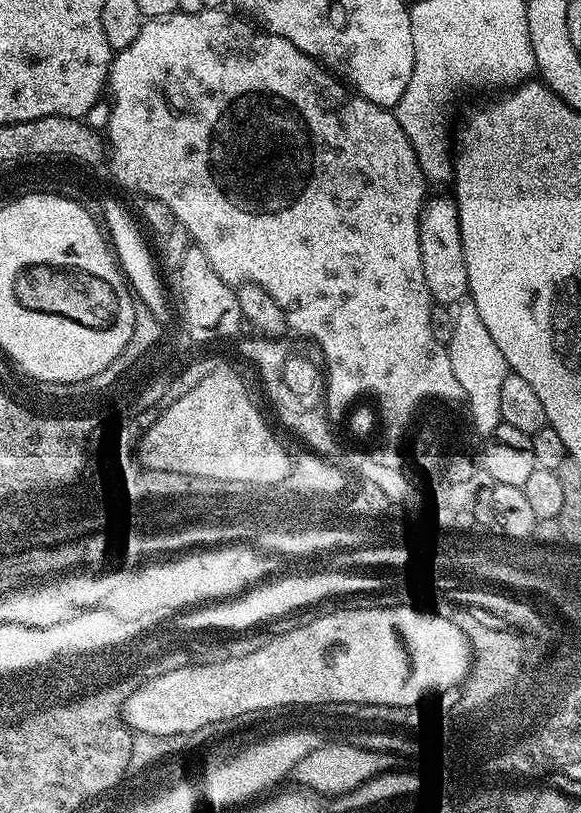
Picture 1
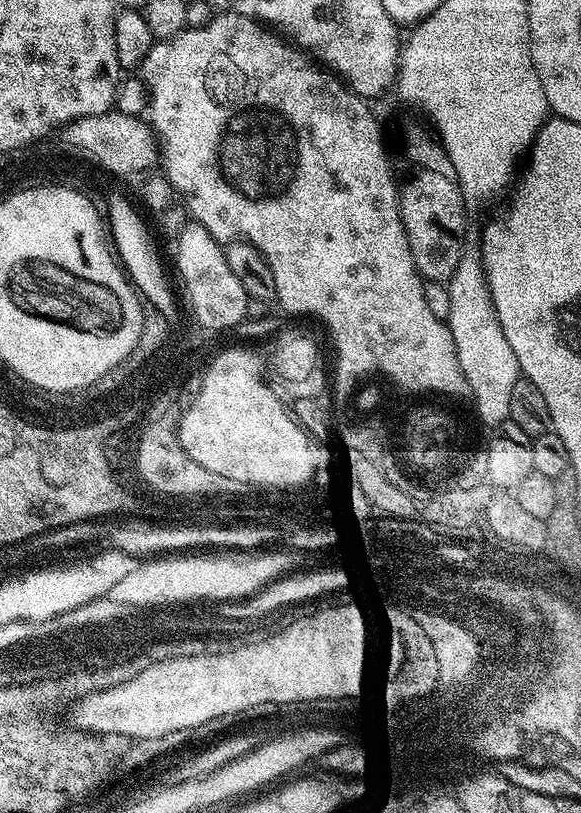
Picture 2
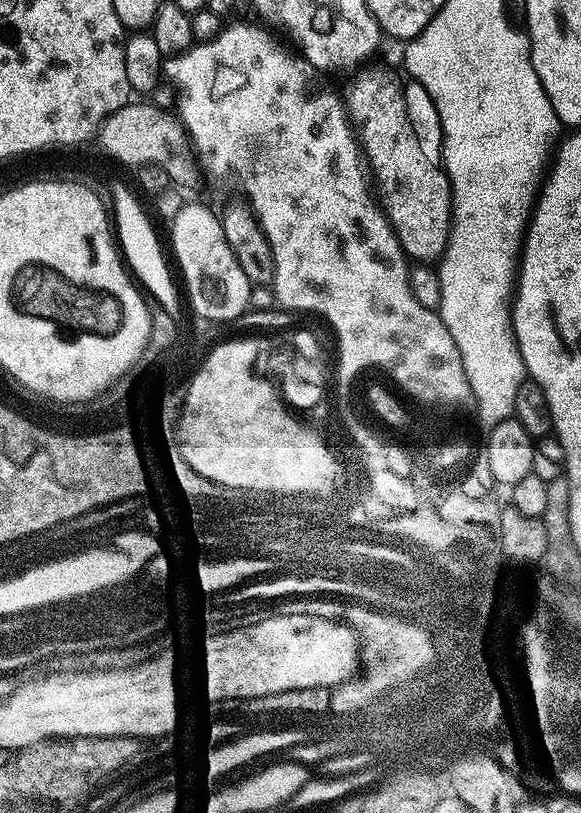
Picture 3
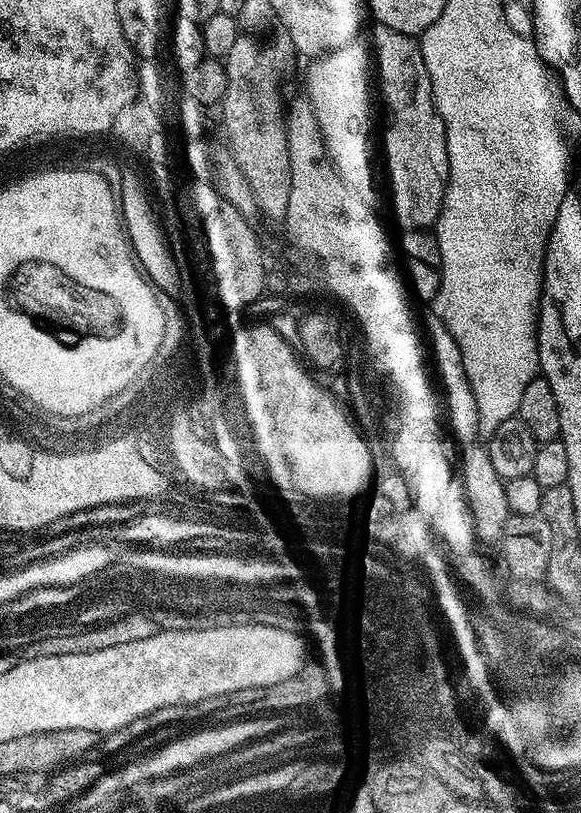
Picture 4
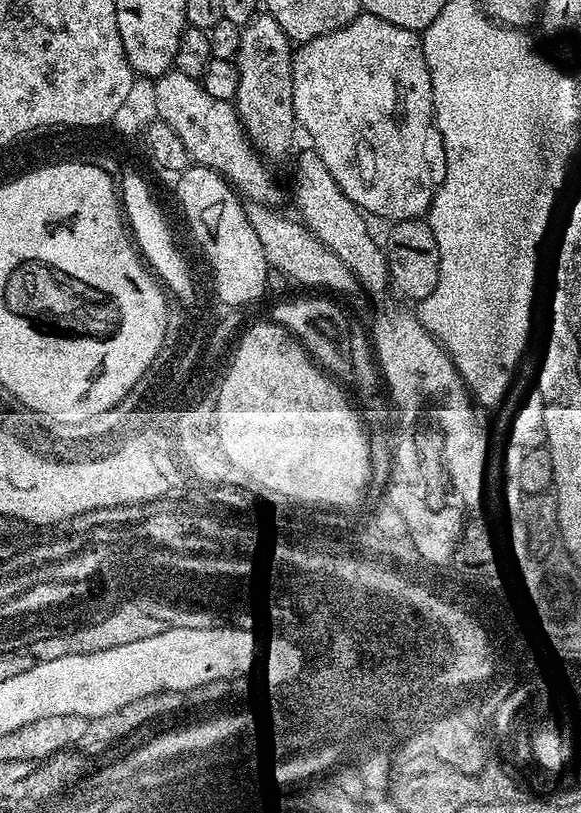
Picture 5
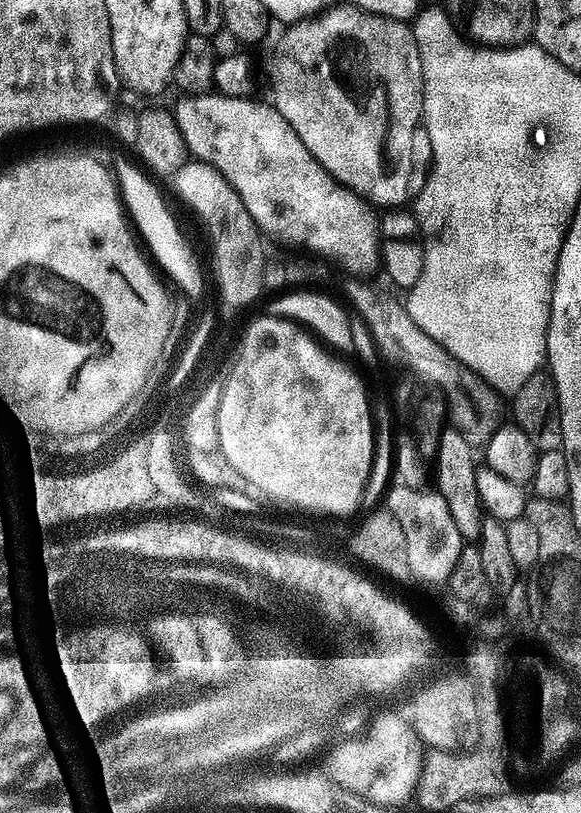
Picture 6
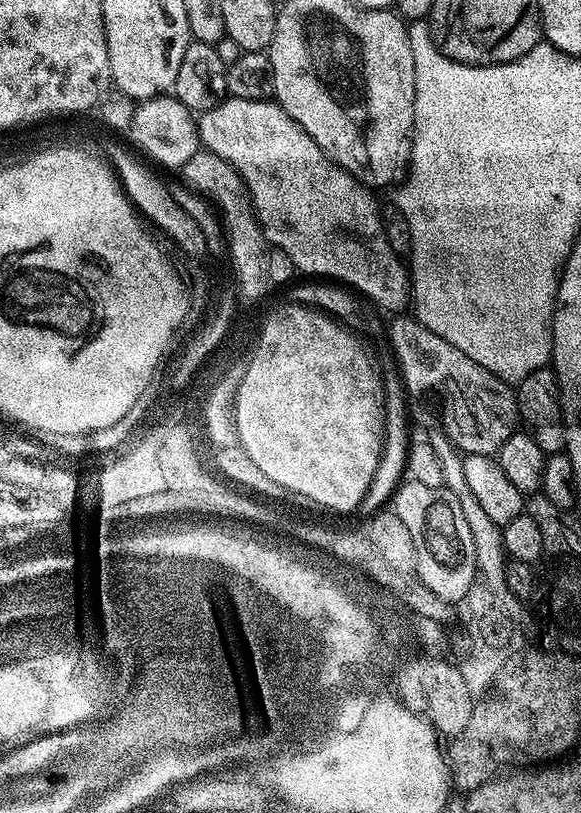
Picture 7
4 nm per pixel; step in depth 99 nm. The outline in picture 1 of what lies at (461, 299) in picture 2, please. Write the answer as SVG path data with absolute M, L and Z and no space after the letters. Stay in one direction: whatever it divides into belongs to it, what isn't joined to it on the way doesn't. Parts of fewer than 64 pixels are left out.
M471 302L461 303L455 318L454 338L450 338L446 345L450 367L454 369L454 378L458 378L458 386L462 386L468 399L468 416L475 435L488 438L502 423L498 405L502 402L502 382L506 382L510 369L506 358L502 358L502 350L494 346L490 330L486 330L482 318L478 318L478 310Z

